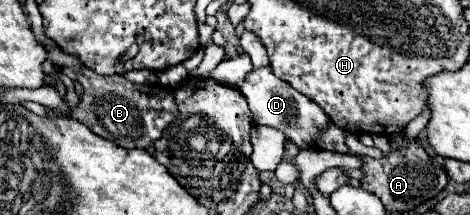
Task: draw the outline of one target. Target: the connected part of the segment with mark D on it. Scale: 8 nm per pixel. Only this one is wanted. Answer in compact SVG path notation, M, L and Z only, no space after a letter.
M257 68L257 70L249 72L239 90L247 98L249 110L253 112L253 118L257 124L265 124L265 126L281 130L287 138L291 138L301 148L311 148L313 140L329 124L327 114L319 106L315 106L315 102L311 102L307 96L301 96L287 82L279 80L271 72L271 68Z

